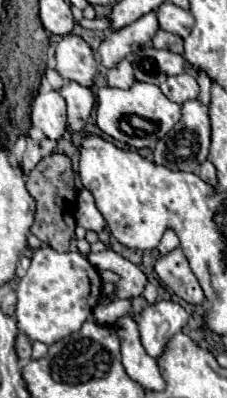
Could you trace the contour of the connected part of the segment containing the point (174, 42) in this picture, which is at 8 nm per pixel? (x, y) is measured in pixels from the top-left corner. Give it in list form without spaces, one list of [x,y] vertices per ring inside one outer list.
[[[162,29],[154,35],[152,43],[154,43],[156,49],[170,49],[170,51],[174,51],[174,53],[184,53],[182,39],[180,39],[178,35],[168,33],[168,31],[162,31]]]

